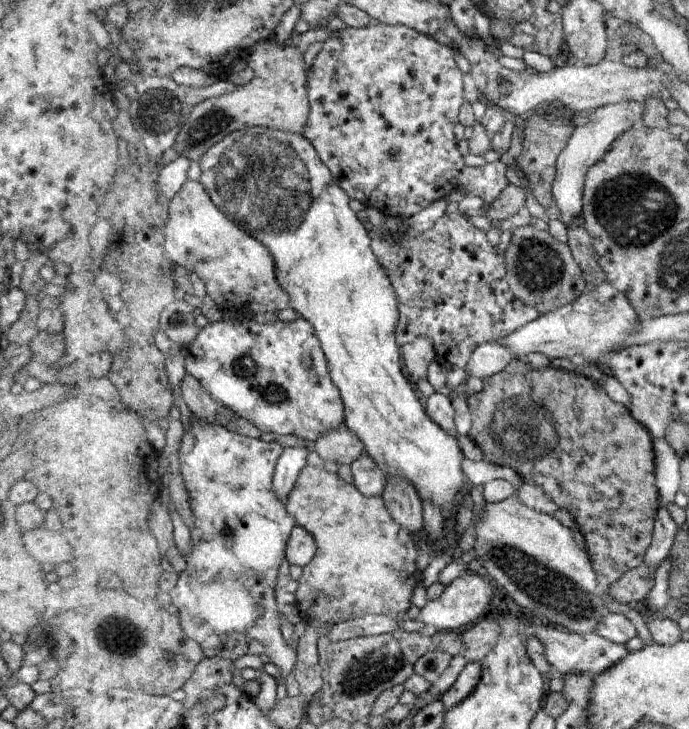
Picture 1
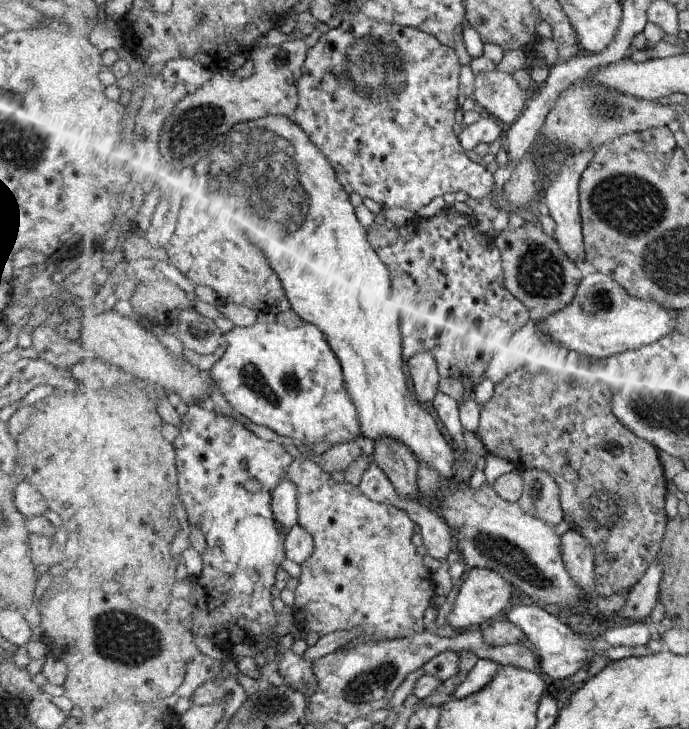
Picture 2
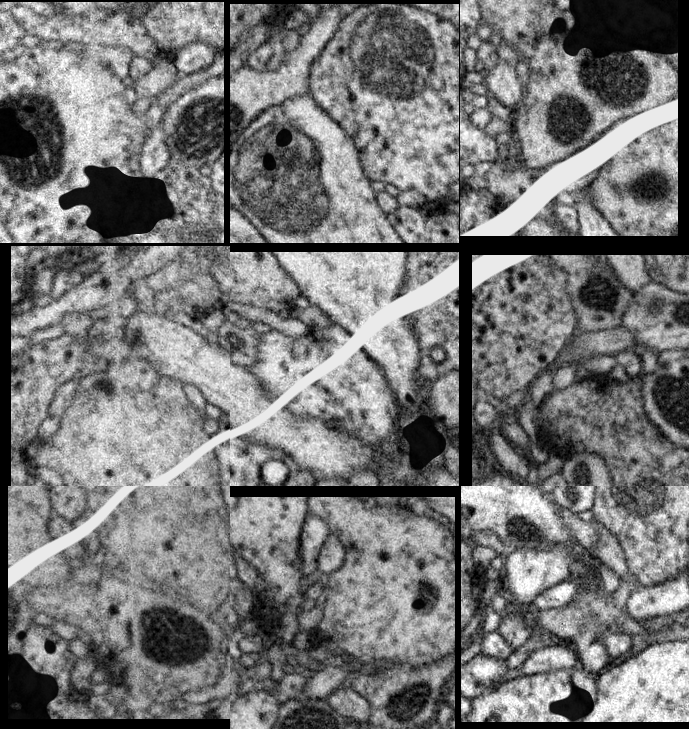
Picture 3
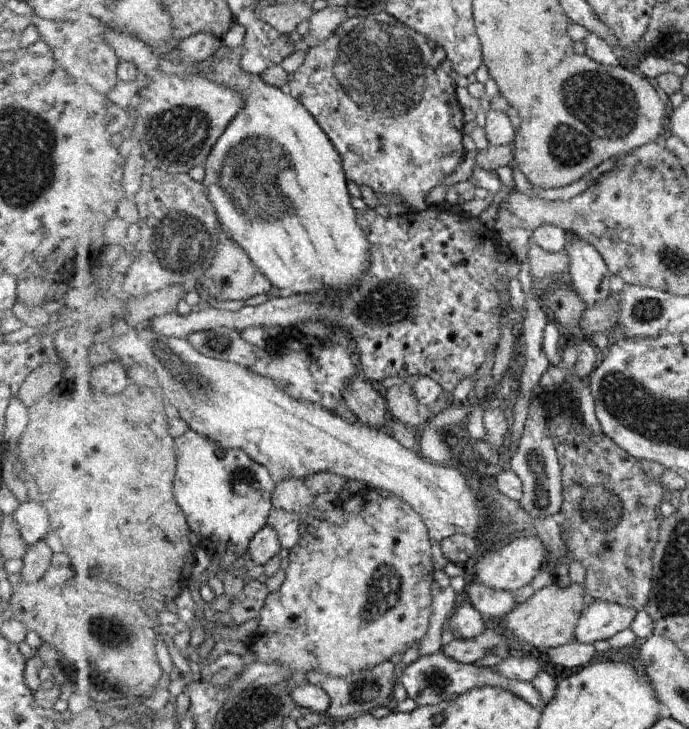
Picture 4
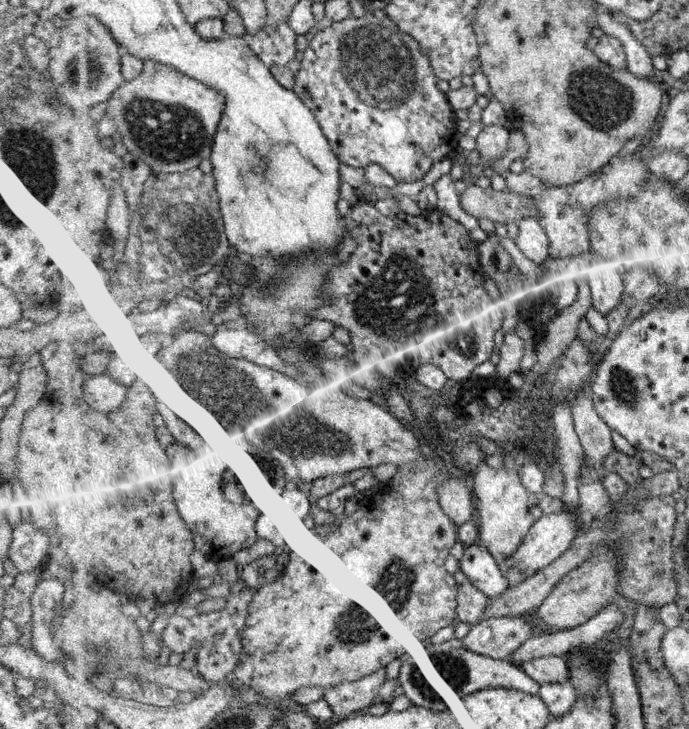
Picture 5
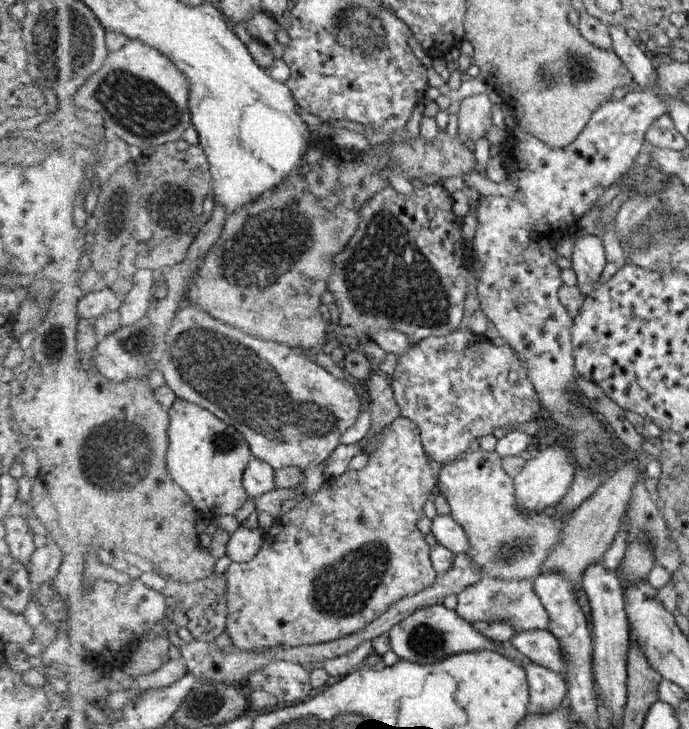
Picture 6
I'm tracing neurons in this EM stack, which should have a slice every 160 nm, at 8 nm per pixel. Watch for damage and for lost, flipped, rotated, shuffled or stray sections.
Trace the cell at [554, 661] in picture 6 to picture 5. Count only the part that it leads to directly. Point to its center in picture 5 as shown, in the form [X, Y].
[549, 669]

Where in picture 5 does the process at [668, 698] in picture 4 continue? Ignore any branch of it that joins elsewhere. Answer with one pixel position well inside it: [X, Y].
[681, 648]

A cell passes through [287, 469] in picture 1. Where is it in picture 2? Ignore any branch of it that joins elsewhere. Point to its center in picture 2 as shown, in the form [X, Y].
[285, 506]

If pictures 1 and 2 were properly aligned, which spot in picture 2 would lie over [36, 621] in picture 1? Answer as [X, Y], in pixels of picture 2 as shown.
[41, 623]

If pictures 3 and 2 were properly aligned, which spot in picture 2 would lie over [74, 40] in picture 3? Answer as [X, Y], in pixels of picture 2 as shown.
[58, 35]

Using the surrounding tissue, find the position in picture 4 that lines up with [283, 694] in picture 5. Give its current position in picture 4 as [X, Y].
[286, 689]

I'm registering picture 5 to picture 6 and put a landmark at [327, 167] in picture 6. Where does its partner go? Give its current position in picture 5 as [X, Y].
[344, 200]

